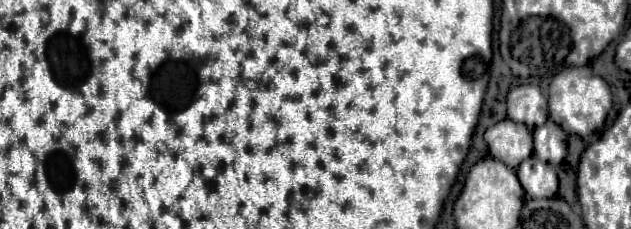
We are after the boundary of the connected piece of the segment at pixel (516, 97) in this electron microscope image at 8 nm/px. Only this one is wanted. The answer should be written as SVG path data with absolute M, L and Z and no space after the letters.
M518 85L510 89L506 97L506 107L508 119L524 123L528 125L528 129L544 125L544 121L548 119L548 103L538 85Z

